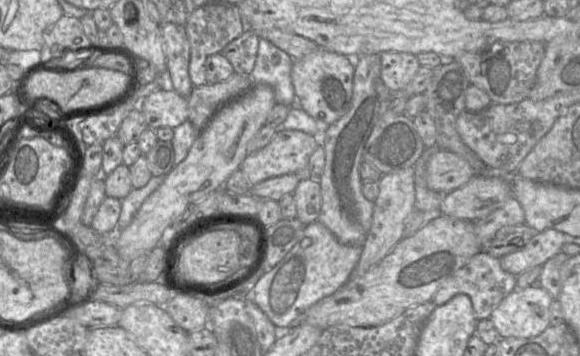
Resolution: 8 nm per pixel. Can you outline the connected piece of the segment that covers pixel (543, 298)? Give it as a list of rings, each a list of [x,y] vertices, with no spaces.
[[[542,287],[514,289],[493,310],[493,322],[499,338],[531,338],[540,335],[550,325],[550,305],[554,299]]]

